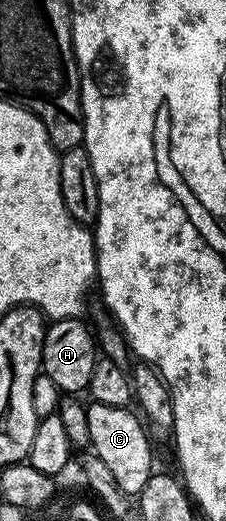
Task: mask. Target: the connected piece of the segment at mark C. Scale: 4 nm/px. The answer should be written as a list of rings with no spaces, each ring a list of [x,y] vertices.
[[[90,402],[85,411],[92,454],[99,456],[103,465],[111,469],[111,477],[119,489],[130,497],[140,496],[143,485],[147,485],[149,476],[155,471],[153,447],[149,444],[151,435],[144,422],[129,407]]]

